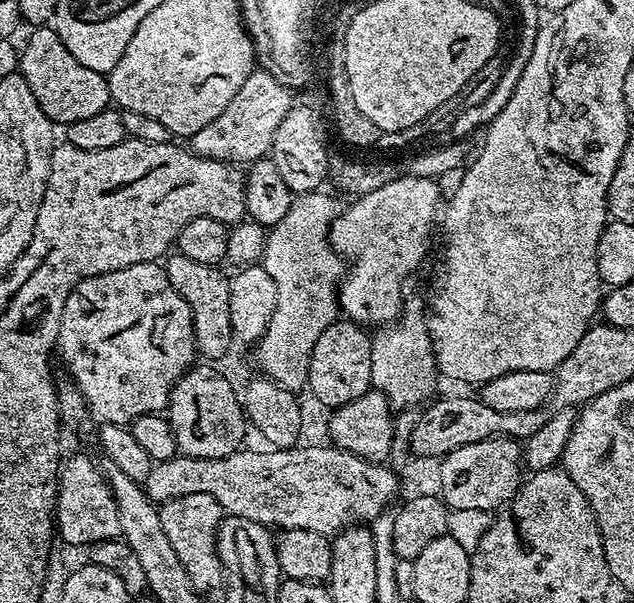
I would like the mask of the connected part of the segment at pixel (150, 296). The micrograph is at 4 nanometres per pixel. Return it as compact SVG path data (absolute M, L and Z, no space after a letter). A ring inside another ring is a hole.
M161 263L124 266L124 270L84 278L68 294L56 348L59 353L62 351L62 360L70 371L69 379L84 394L91 417L99 416L102 424L126 426L140 416L161 413L170 403L174 384L195 363L192 310L188 310L188 302L168 282Z

